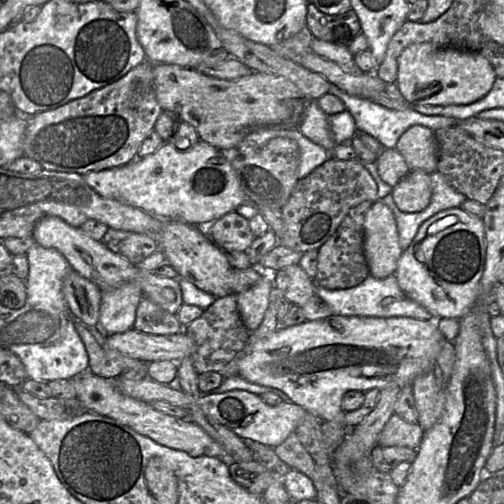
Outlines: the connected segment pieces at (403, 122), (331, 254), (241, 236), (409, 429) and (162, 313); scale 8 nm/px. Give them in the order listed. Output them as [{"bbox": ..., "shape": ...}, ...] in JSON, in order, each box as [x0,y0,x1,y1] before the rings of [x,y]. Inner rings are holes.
[{"bbox":[328,84,458,148],"shape":[[[334,84],[330,85],[328,94],[335,95],[345,105],[345,110],[349,111],[355,120],[356,128],[371,135],[378,140],[385,148],[395,148],[399,137],[411,126],[421,125],[432,131],[441,128],[454,126],[458,121],[452,117],[438,115],[423,115],[410,107],[404,111],[392,110],[377,104],[368,99],[356,97],[345,93]]]},{"bbox":[314,201,373,290],"shape":[[[363,201],[352,207],[336,232],[320,246],[314,282],[328,290],[342,290],[360,285],[369,276],[369,268],[363,251],[363,224],[365,214],[372,204],[373,202]]]},{"bbox":[208,211,255,252],"shape":[[[236,211],[214,221],[208,229],[208,237],[223,251],[240,252],[244,252],[255,238],[248,220]]]},{"bbox":[378,414,424,449],"shape":[[[393,414],[378,437],[378,446],[400,446],[417,449],[424,437],[424,431],[418,423],[408,423]]]},{"bbox":[133,296,183,335],"shape":[[[142,296],[137,306],[133,329],[151,335],[172,335],[182,331],[183,327],[176,314],[167,312]]]}]

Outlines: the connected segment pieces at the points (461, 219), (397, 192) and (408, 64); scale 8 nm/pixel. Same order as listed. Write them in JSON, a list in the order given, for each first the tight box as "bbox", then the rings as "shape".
[{"bbox":[394,207,485,320],"shape":[[[461,207],[448,208],[421,224],[411,244],[402,252],[394,275],[404,294],[424,307],[435,320],[459,320],[472,310],[479,298],[485,256],[483,219]]]},{"bbox":[392,170,432,213],"shape":[[[411,170],[392,188],[393,200],[400,211],[415,213],[428,206],[432,195],[430,174]]]},{"bbox":[396,42,496,105],"shape":[[[423,42],[412,44],[401,52],[396,85],[410,105],[460,105],[484,97],[496,78],[493,66],[481,54]]]}]

